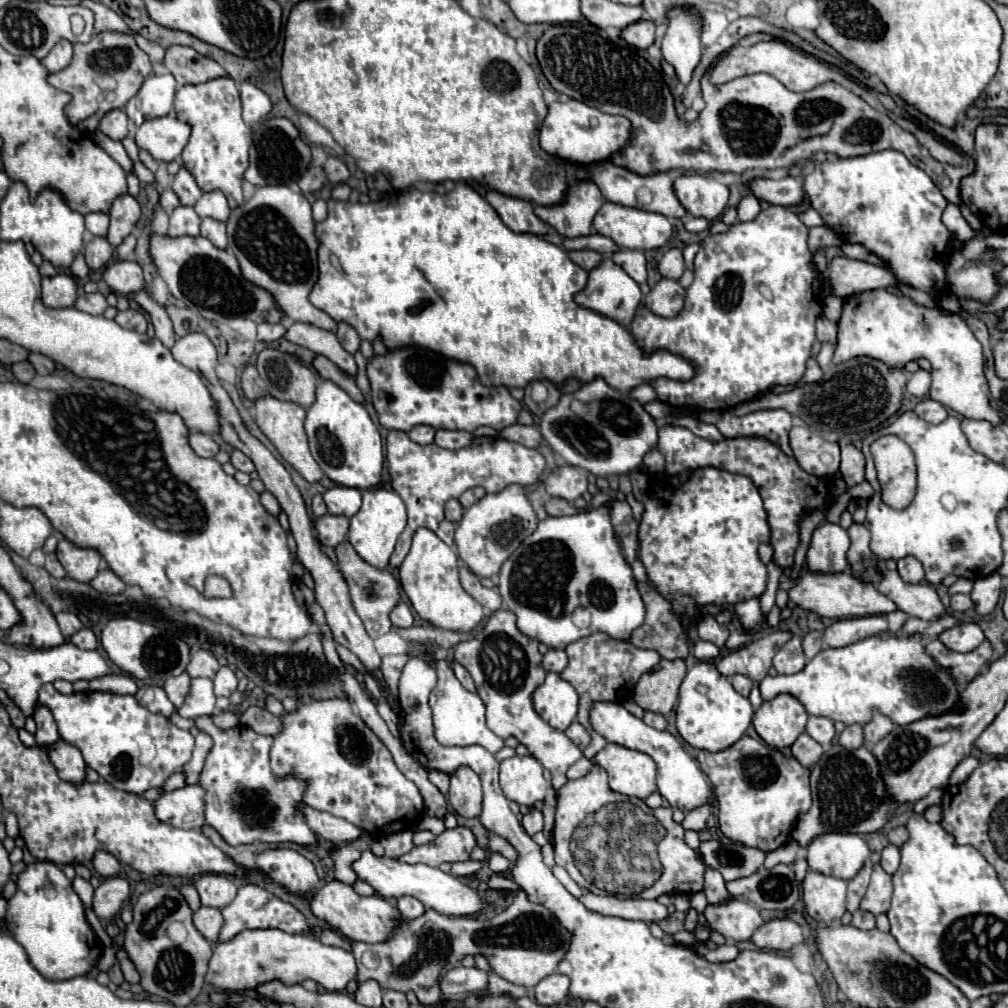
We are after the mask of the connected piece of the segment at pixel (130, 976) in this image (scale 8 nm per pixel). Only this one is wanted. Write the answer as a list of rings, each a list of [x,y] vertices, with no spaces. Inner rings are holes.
[[[118,948],[116,956],[118,956],[118,962],[120,962],[120,966],[122,966],[122,972],[124,972],[126,982],[130,982],[130,984],[138,984],[138,982],[140,982],[140,974],[138,974],[136,966],[130,962],[128,954],[126,954],[122,948]]]

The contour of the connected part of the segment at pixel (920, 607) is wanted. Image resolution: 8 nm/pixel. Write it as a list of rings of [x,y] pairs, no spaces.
[[[886,570],[882,576],[884,578],[880,584],[876,584],[876,590],[888,596],[896,608],[908,616],[934,622],[946,614],[946,608],[932,584],[908,584],[896,570]]]

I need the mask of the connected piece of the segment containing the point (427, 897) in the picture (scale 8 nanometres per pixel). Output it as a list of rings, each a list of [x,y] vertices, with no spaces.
[[[370,850],[362,852],[360,860],[354,862],[354,870],[360,880],[368,882],[380,896],[384,898],[398,898],[398,896],[414,896],[418,898],[426,908],[432,908],[446,916],[462,916],[470,918],[474,914],[480,914],[488,908],[488,902],[484,896],[472,888],[464,878],[452,876],[442,872],[440,868],[432,868],[426,864],[404,864],[394,858],[376,858]]]

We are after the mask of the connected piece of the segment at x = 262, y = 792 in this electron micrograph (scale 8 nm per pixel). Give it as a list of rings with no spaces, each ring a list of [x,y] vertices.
[[[200,716],[196,726],[214,738],[214,748],[210,750],[200,774],[200,784],[206,788],[206,822],[216,828],[228,844],[252,844],[256,840],[316,844],[314,832],[310,832],[302,814],[296,812],[296,804],[302,802],[306,782],[294,776],[278,780],[270,772],[268,752],[272,736],[256,734],[246,726],[222,732],[214,728],[210,716]]]

